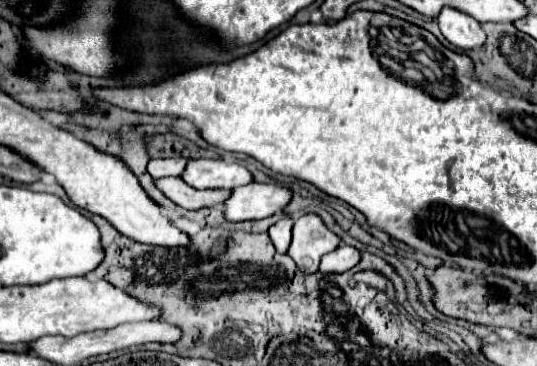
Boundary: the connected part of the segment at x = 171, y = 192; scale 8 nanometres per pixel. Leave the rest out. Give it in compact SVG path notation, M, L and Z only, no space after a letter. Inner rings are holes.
M161 178L155 180L157 188L175 204L187 210L199 210L209 206L221 206L229 196L231 190L197 190L191 188L183 178Z

